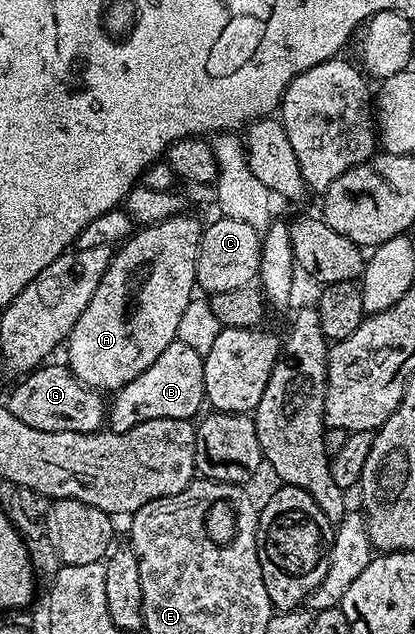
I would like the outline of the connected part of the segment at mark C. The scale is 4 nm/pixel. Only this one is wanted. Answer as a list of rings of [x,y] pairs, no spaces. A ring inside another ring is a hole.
[[[217,217],[210,227],[208,224],[201,232],[197,254],[197,287],[214,295],[250,286],[261,270],[262,242],[262,236],[246,222]]]

